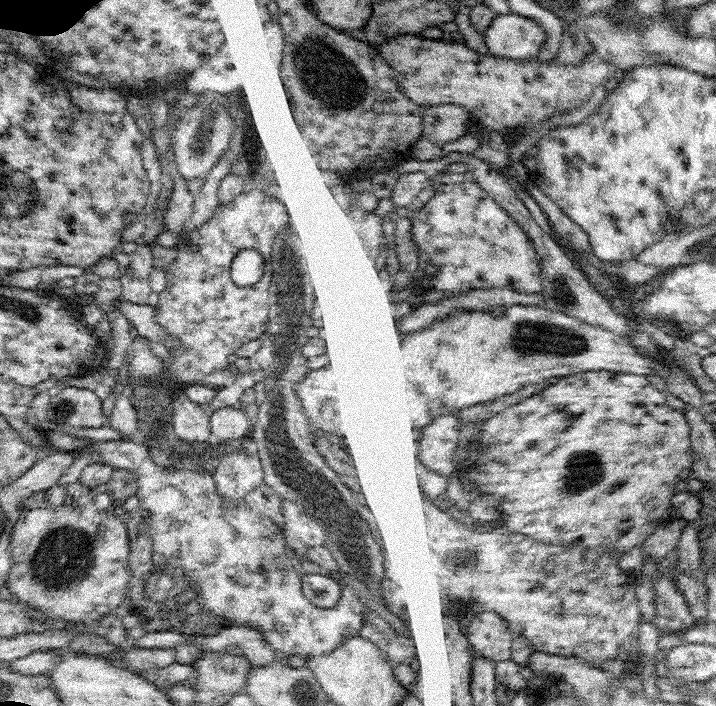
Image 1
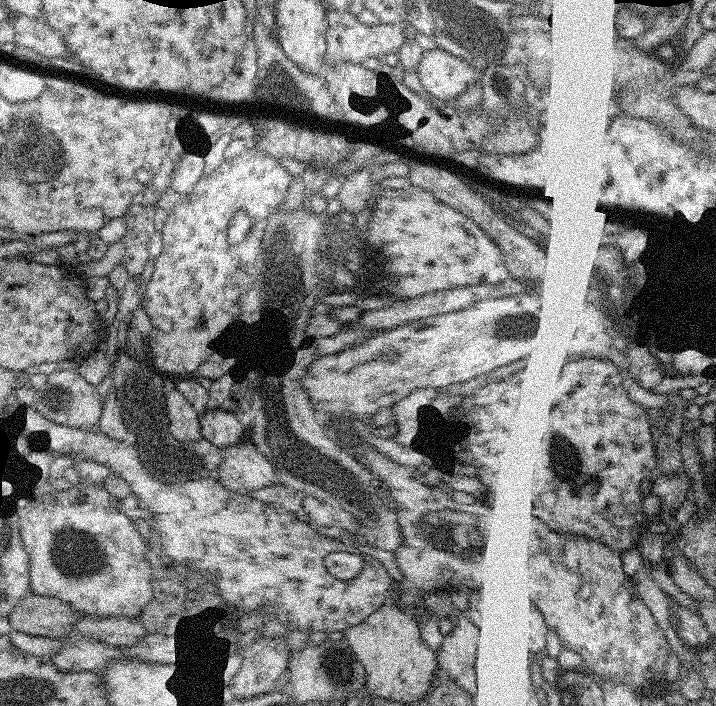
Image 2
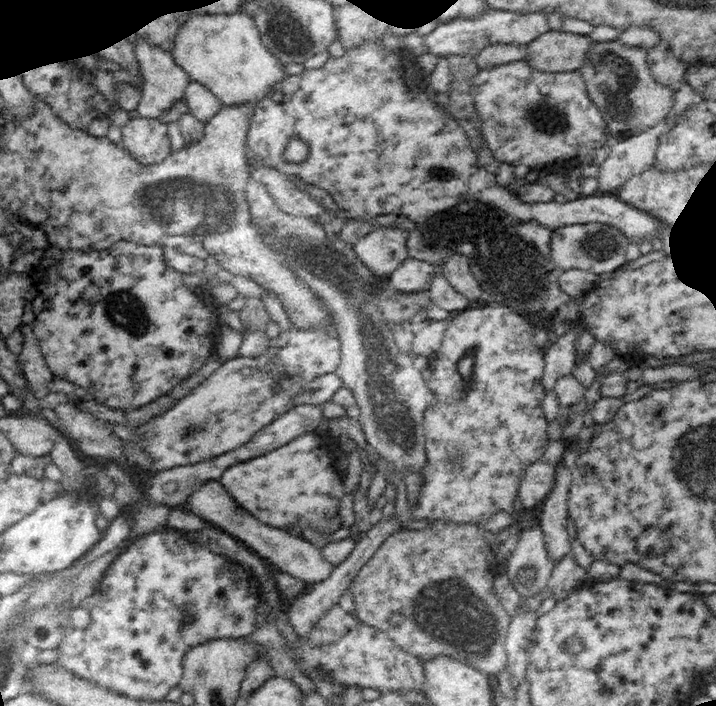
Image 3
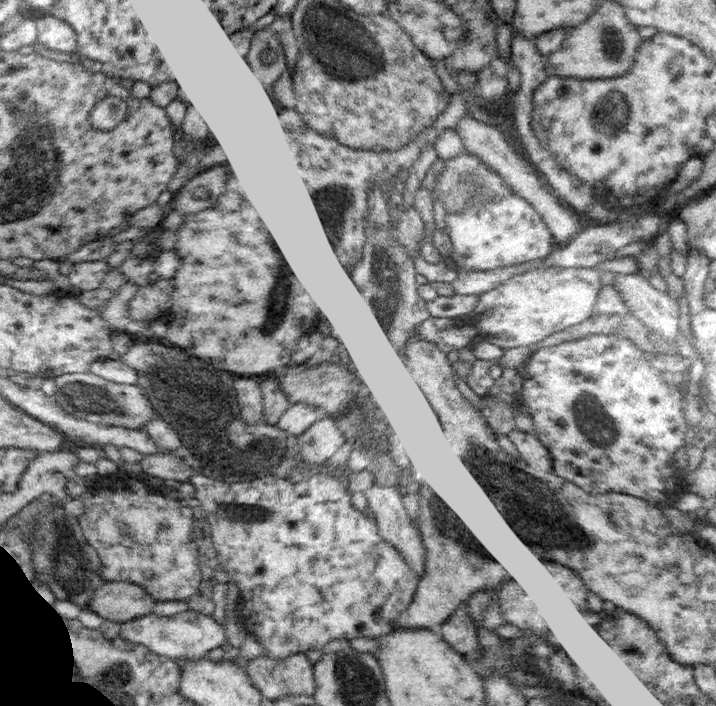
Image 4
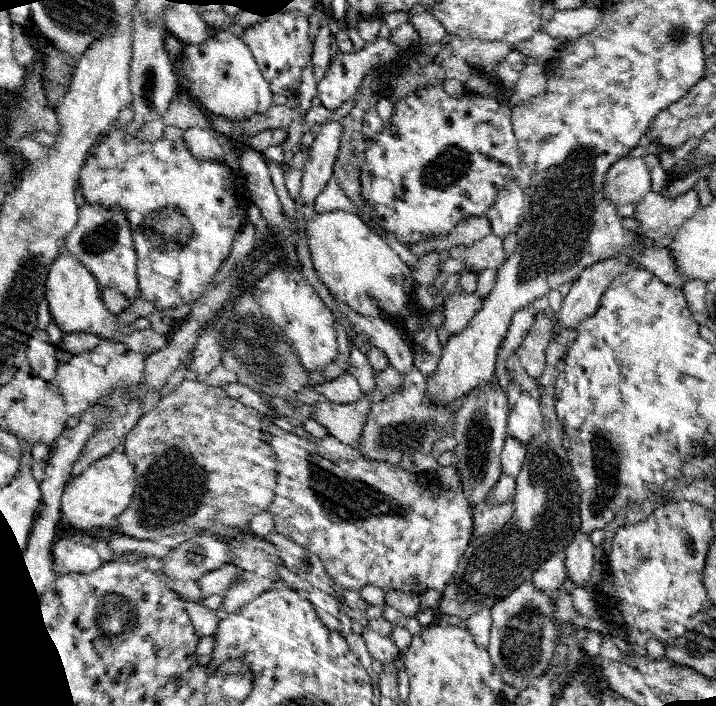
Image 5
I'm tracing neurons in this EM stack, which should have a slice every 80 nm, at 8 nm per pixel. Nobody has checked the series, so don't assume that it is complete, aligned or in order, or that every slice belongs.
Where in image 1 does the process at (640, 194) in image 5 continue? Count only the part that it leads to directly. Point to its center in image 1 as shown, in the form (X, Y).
(489, 637)

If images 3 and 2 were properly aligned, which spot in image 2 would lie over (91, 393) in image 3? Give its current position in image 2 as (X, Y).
(618, 385)

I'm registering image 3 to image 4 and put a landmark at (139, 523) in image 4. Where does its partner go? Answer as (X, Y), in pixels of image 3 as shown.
(540, 132)

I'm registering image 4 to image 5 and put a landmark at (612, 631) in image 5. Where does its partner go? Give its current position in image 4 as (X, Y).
(97, 475)

